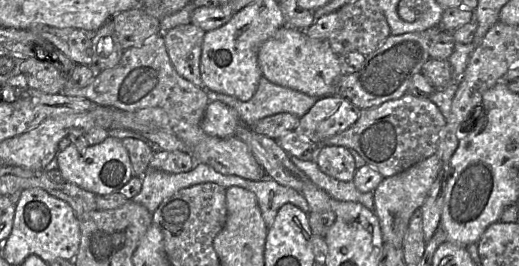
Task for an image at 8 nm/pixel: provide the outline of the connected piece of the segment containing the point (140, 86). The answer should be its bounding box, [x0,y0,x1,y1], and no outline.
[59,34,211,125]

